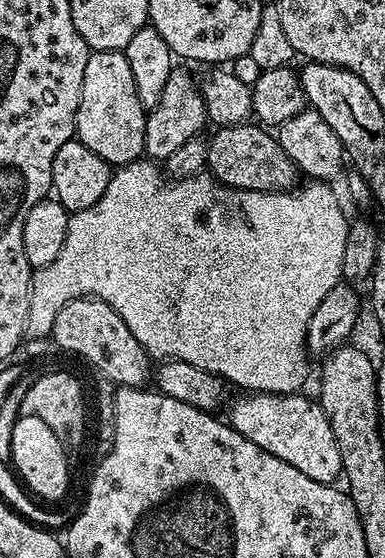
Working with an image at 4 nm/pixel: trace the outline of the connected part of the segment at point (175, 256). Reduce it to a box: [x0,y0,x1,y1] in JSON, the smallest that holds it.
[27,159,348,393]

